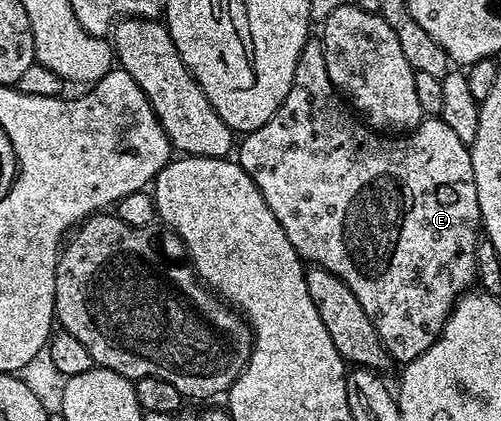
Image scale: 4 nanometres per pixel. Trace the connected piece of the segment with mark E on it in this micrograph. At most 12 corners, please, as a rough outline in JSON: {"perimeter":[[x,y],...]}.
{"perimeter":[[307,40],[236,163],[386,347],[478,275],[470,149],[391,138]]}

